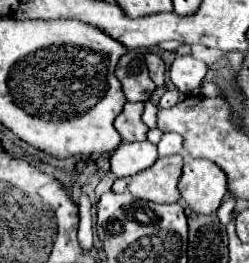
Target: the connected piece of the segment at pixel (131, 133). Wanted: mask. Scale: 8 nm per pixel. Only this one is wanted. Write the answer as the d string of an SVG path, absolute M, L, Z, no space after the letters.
M125 103L123 111L115 119L115 129L119 131L123 141L143 141L147 133L147 125L141 121L145 103Z

